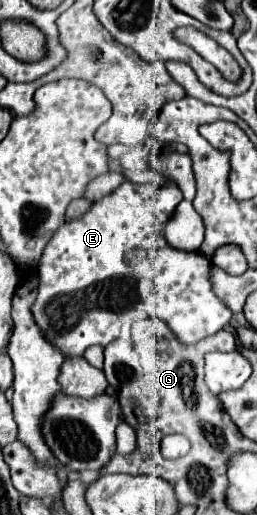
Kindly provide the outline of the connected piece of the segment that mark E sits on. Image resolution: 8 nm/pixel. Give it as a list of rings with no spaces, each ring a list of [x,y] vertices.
[[[168,177],[162,187],[126,181],[110,195],[94,201],[82,217],[62,223],[56,229],[38,263],[38,295],[30,311],[46,341],[58,347],[64,359],[80,357],[92,345],[106,347],[120,337],[122,325],[152,313],[154,317],[160,317],[170,327],[174,337],[184,345],[192,345],[214,335],[230,321],[230,309],[226,309],[226,305],[222,305],[222,301],[218,301],[218,297],[212,293],[208,281],[210,261],[200,257],[196,251],[184,253],[166,245],[164,223],[170,219],[170,213],[174,213],[180,201],[182,191]]]

